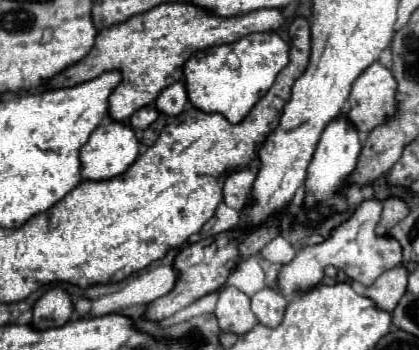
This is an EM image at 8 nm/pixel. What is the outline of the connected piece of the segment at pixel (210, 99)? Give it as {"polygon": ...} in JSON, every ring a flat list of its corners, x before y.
{"polygon":[[253,32,237,42,195,52,183,64,189,102,201,112,219,112,231,124,241,122,255,102,271,88,277,74,289,62,289,44,275,32]]}

